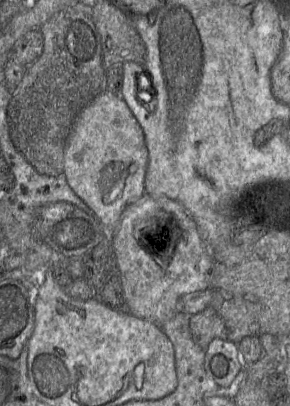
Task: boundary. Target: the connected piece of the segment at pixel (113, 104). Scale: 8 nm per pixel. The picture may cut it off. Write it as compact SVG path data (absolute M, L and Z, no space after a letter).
M105 90L76 117L64 147L64 175L75 194L92 210L107 232L114 232L124 209L145 195L148 149L141 126L122 97Z

